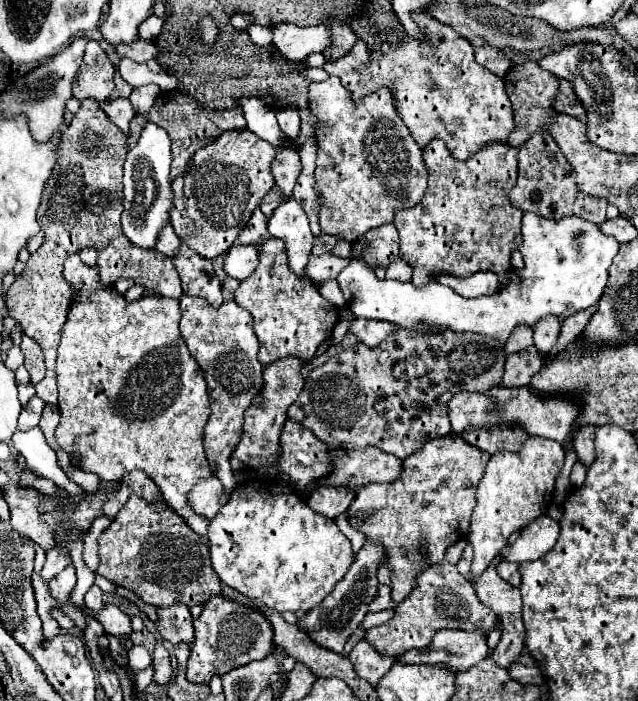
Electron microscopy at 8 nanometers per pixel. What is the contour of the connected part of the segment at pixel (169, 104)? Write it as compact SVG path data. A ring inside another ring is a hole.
M171 90L171 92L161 92L155 100L155 106L149 110L149 120L155 122L157 126L161 126L169 138L171 138L171 154L173 154L173 162L171 162L171 182L173 178L177 178L179 174L185 172L187 162L193 158L193 154L203 146L213 142L223 130L243 130L245 128L245 118L241 108L233 108L233 110L205 110L199 108L197 102L187 96L181 94L179 90Z

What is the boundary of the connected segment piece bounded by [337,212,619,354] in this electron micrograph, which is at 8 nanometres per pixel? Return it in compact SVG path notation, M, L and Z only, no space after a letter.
M525 212L523 242L519 244L525 266L509 270L507 286L501 286L491 296L467 300L439 282L431 282L423 288L413 288L409 282L379 280L375 272L361 260L351 260L349 266L337 276L337 282L345 296L347 308L351 308L351 312L357 316L351 324L351 332L371 348L379 346L391 332L395 332L395 326L407 328L427 324L433 330L475 332L495 338L499 346L505 346L507 338L517 326L529 326L535 328L535 346L541 350L541 354L549 354L559 338L561 328L555 316L579 312L599 304L599 298L603 296L603 290L607 286L607 270L617 250L619 242L615 242L615 238L605 236L599 226L583 218L567 216L549 220L533 212Z

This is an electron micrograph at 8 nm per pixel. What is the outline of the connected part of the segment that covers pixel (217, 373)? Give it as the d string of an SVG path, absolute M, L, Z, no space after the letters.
M183 294L179 304L181 304L181 336L185 338L191 356L199 362L209 386L211 414L203 432L203 448L213 474L223 482L223 488L231 494L237 488L237 482L229 466L229 456L233 452L231 448L239 443L240 433L243 430L243 412L247 398L245 394L251 394L255 388L253 384L249 384L249 376L257 374L257 370L261 368L257 360L259 346L255 332L251 328L253 318L233 300L223 302L219 308L213 308L203 298Z

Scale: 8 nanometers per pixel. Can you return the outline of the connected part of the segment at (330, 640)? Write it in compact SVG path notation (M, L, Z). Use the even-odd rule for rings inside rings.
M367 538L363 548L357 552L355 562L347 570L347 574L337 582L335 590L319 606L311 608L305 618L299 620L299 628L309 632L313 642L317 642L319 646L323 646L327 650L333 650L333 652L343 652L345 642L355 632L355 628L363 622L363 618L367 614L367 606L377 594L377 588L379 588L377 570L383 562L385 562L383 544L379 540L369 540Z

